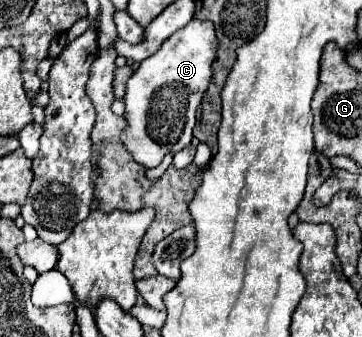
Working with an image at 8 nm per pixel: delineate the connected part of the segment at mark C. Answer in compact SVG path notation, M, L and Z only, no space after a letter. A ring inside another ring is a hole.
M191 19L189 25L173 33L157 53L141 61L141 65L135 69L135 73L127 81L127 95L125 95L125 119L127 129L121 133L121 139L133 159L145 167L157 167L161 159L167 153L177 153L183 147L191 143L191 133L195 127L195 111L203 99L203 93L209 87L209 81L213 77L213 61L217 59L217 37L211 21L199 21Z

